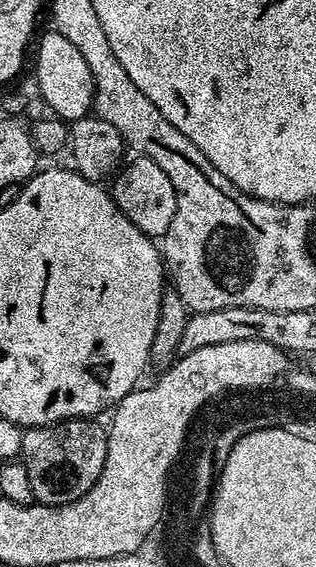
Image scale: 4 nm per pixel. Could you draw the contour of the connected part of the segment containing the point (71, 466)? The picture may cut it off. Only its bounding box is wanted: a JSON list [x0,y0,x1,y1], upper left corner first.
[20,419,108,505]

